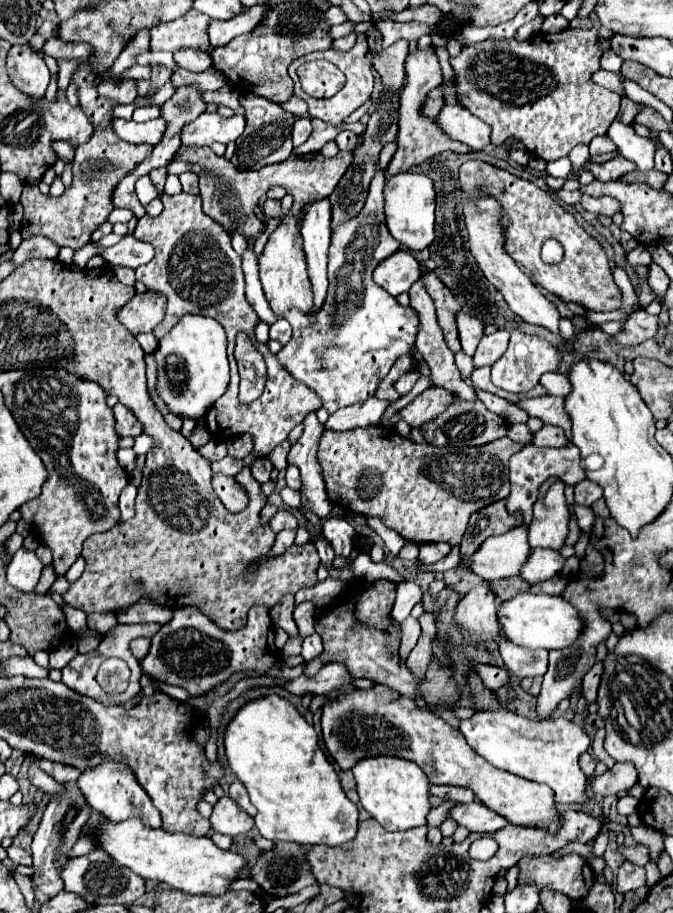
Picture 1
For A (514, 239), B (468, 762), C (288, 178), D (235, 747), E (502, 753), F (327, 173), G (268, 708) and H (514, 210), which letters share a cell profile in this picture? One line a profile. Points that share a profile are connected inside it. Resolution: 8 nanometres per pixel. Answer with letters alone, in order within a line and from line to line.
A H
B
C F
D G
E

